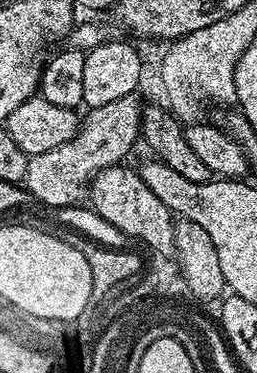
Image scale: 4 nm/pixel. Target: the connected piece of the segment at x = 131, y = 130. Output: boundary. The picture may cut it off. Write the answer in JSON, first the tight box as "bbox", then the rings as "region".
{"bbox":[25,92,145,209],"region":[[[134,92],[114,103],[105,103],[105,107],[87,109],[77,134],[77,145],[83,149],[75,149],[76,142],[70,141],[61,143],[61,147],[53,147],[53,151],[28,157],[25,182],[27,192],[42,205],[60,209],[79,205],[88,196],[89,186],[95,176],[106,168],[118,166],[124,160],[122,157],[134,147],[135,140],[140,140],[145,101],[139,96],[138,92]]]}

